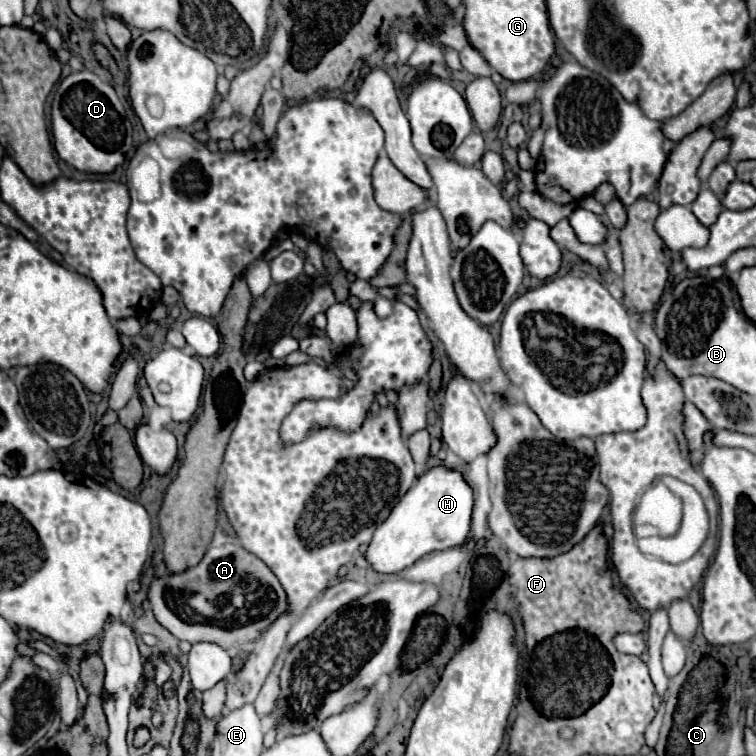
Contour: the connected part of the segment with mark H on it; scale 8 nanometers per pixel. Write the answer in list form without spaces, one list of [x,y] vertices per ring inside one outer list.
[[[444,465],[428,469],[416,479],[408,493],[396,503],[388,519],[376,529],[366,549],[370,567],[378,573],[396,573],[432,551],[462,545],[470,533],[472,505],[474,491],[460,471]]]

